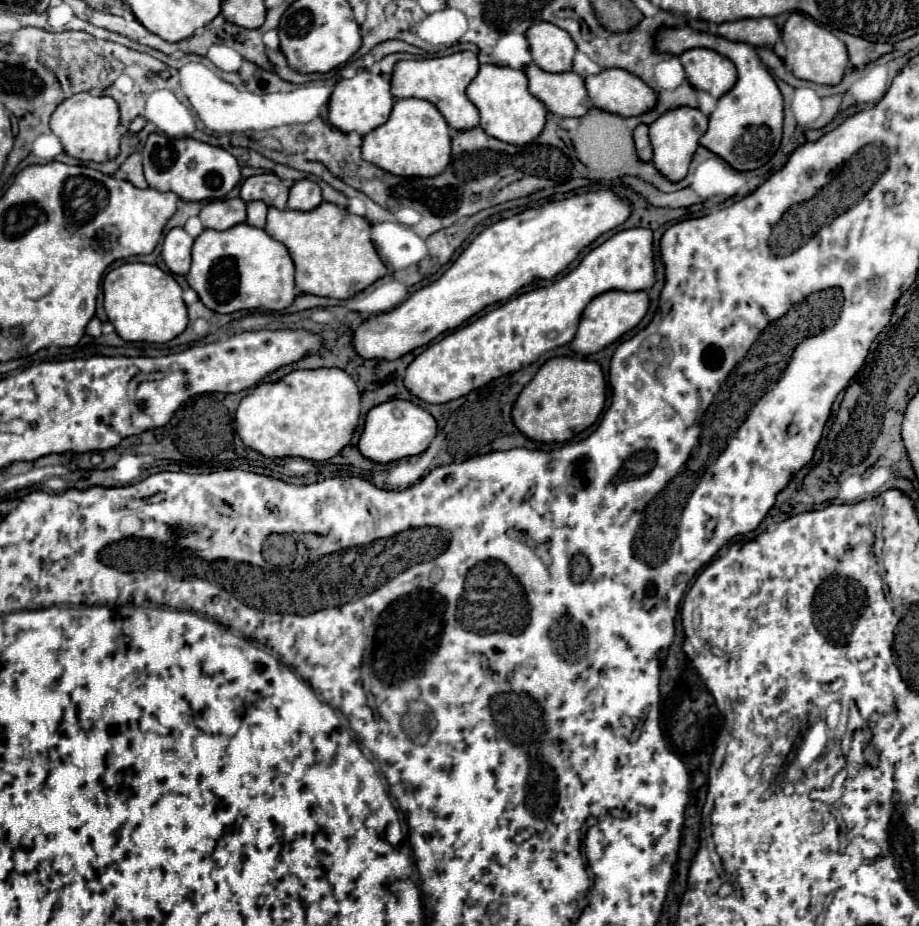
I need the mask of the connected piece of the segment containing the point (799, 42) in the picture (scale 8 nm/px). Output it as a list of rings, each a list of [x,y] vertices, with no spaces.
[[[799,12],[791,14],[783,26],[783,42],[787,46],[785,66],[797,78],[803,78],[803,80],[809,80],[815,84],[823,84],[823,86],[835,86],[843,80],[847,62],[849,62],[845,44],[837,36],[833,36],[829,30],[815,24],[809,16],[803,16]]]

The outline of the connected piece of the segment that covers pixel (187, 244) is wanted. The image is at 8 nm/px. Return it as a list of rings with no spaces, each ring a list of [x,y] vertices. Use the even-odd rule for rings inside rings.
[[[173,228],[167,232],[163,242],[163,262],[173,274],[185,276],[191,268],[191,246],[193,238],[183,228]]]

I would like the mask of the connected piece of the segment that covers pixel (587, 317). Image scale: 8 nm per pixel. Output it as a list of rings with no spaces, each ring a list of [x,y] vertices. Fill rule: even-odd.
[[[609,290],[603,292],[599,296],[595,296],[583,310],[579,326],[577,326],[577,334],[573,338],[573,342],[569,344],[569,348],[575,354],[587,356],[587,354],[595,354],[599,350],[603,350],[605,346],[609,346],[611,342],[619,340],[625,332],[629,332],[631,328],[635,328],[645,312],[649,308],[649,296],[647,292],[621,292],[621,290]]]

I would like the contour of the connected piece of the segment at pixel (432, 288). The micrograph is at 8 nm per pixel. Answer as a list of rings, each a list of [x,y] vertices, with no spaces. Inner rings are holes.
[[[599,190],[599,192],[575,194],[561,202],[549,202],[539,208],[529,208],[525,212],[519,212],[507,220],[499,220],[499,222],[491,224],[489,228],[485,228],[479,236],[475,236],[475,240],[469,244],[469,248],[465,248],[459,254],[459,258],[451,264],[451,268],[439,280],[435,280],[429,286],[419,288],[397,308],[367,318],[353,332],[353,340],[351,340],[353,350],[365,360],[397,360],[397,358],[413,352],[415,348],[425,346],[425,344],[433,342],[437,336],[441,336],[443,332],[459,328],[471,316],[479,314],[485,306],[491,306],[495,302],[511,298],[519,288],[529,286],[533,280],[555,278],[597,236],[621,226],[627,220],[629,212],[631,212],[629,204],[619,200],[611,190]]]

